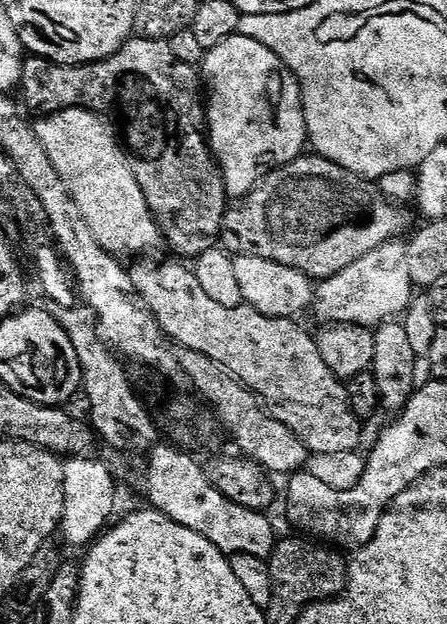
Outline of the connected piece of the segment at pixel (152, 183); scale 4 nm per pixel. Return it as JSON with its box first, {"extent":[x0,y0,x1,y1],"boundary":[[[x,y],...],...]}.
{"extent":[20,37,230,261],"boundary":[[[132,37],[129,38],[127,43],[123,43],[113,55],[105,59],[99,59],[96,63],[62,65],[61,63],[55,63],[49,59],[28,57],[25,58],[24,61],[22,77],[20,78],[20,87],[22,88],[22,92],[24,91],[25,100],[23,99],[23,102],[26,104],[26,107],[26,102],[28,102],[30,110],[40,111],[36,113],[51,113],[80,107],[84,111],[95,111],[96,114],[101,117],[113,115],[113,117],[120,122],[118,131],[122,136],[123,146],[126,148],[128,164],[132,166],[134,177],[138,177],[138,185],[142,185],[142,194],[146,197],[146,205],[150,205],[152,216],[156,218],[156,224],[160,226],[163,242],[165,244],[169,243],[178,254],[185,255],[185,257],[180,257],[188,261],[195,261],[202,253],[206,253],[206,249],[210,249],[220,243],[220,230],[222,229],[224,214],[227,213],[230,206],[230,196],[224,184],[220,166],[216,163],[216,156],[213,155],[212,148],[208,145],[208,137],[206,134],[206,99],[202,94],[202,79],[198,74],[197,68],[186,65],[182,61],[178,61],[178,57],[174,57],[174,53],[171,51],[167,41],[163,39],[141,39],[139,37]]]}

